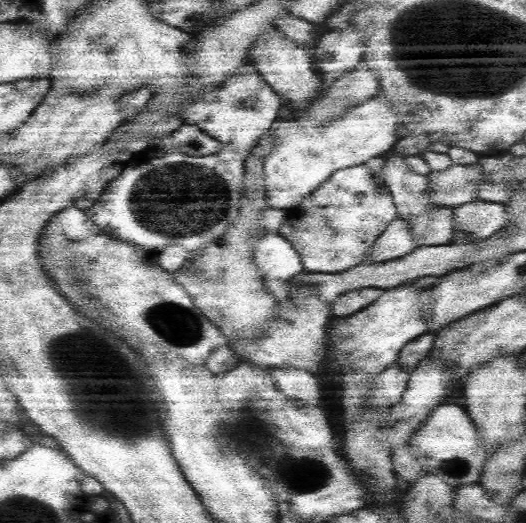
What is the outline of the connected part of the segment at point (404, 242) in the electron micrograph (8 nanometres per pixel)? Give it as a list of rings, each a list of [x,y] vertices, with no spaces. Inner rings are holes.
[[[397,217],[376,238],[367,252],[366,260],[372,263],[391,261],[411,253],[417,247],[410,225]]]

